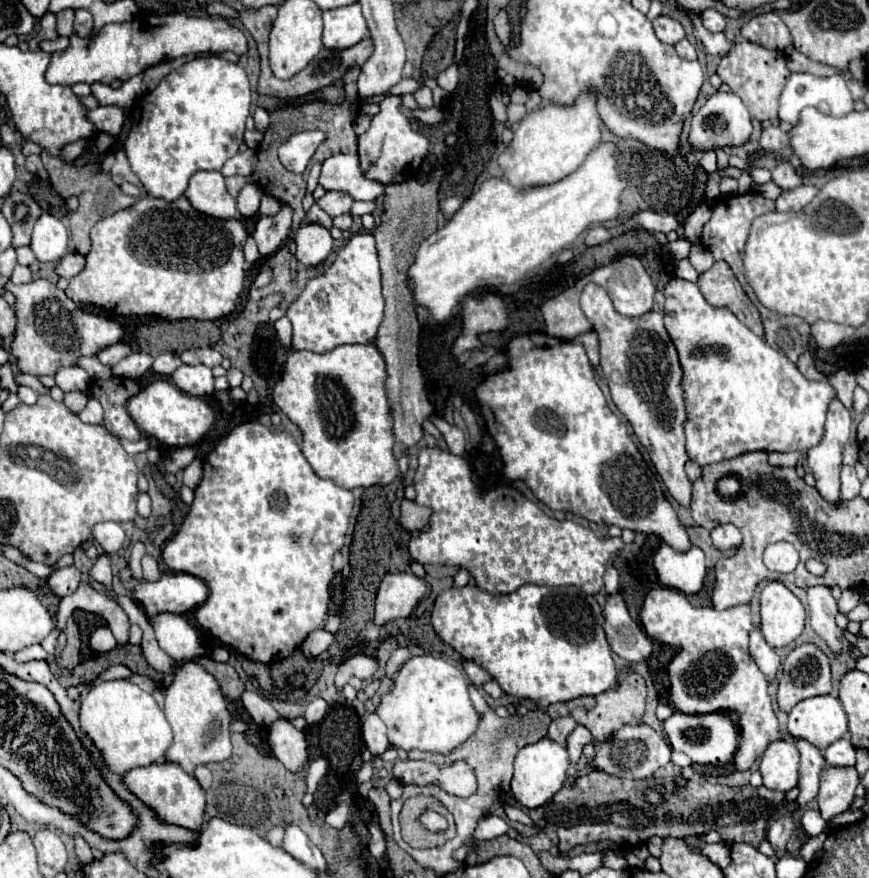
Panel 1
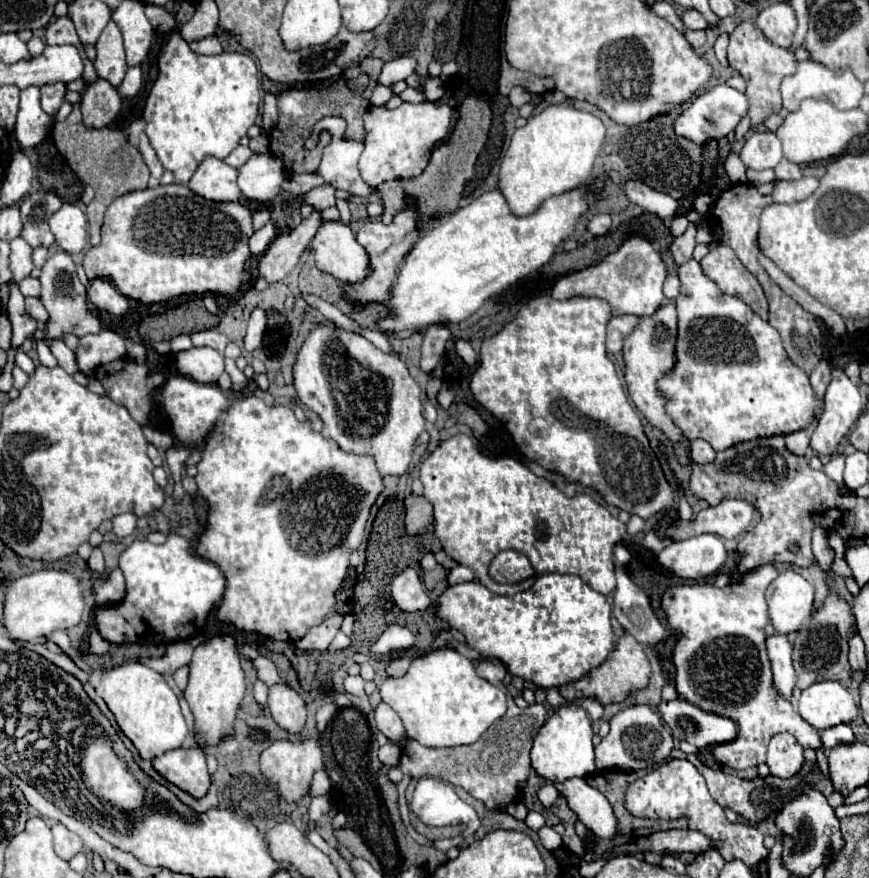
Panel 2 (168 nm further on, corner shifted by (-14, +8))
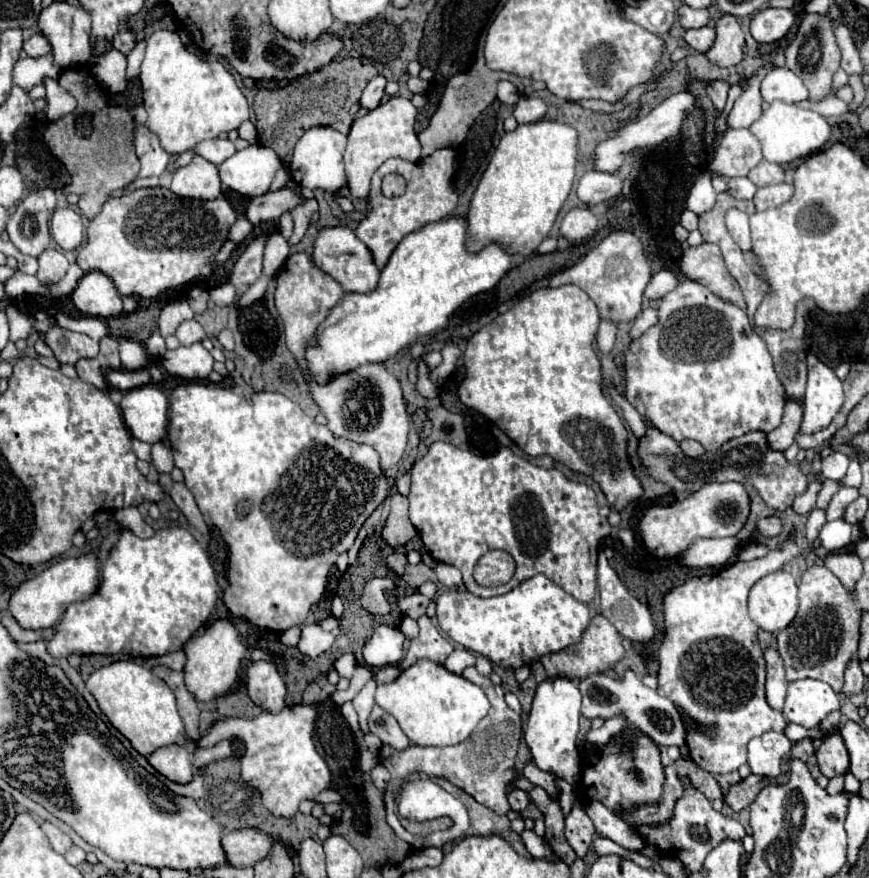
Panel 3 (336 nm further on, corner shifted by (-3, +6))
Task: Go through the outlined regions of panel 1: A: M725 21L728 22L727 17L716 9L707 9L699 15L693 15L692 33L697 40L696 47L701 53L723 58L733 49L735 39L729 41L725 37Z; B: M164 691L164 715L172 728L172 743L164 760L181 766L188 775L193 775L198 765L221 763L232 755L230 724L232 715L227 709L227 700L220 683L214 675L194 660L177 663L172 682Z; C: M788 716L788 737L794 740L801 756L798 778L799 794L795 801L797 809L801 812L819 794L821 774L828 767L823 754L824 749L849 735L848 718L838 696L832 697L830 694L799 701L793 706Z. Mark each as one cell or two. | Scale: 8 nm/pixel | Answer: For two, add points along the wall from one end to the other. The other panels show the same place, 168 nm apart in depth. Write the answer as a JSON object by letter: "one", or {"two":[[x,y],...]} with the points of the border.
{"A":{"two":[[699,15],[701,23],[706,28],[712,32],[724,32]]},"B":"one","C":{"two":[[793,739],[807,740],[822,751]]}}

